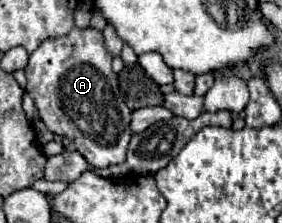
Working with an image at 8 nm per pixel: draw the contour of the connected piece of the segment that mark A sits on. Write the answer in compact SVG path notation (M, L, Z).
M72 27L72 33L64 37L56 37L52 41L44 41L32 55L26 65L26 93L34 99L40 119L46 127L60 135L68 137L74 143L74 149L92 165L92 167L108 167L124 161L124 153L130 141L130 109L126 107L118 79L112 71L112 57L104 49L102 33L96 29L78 29Z

